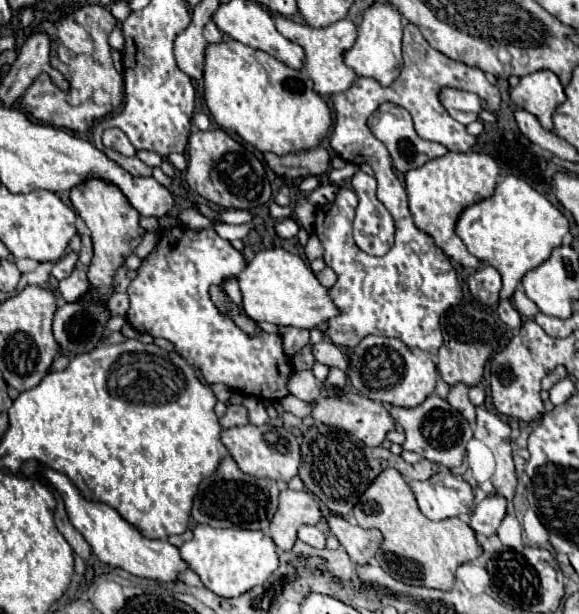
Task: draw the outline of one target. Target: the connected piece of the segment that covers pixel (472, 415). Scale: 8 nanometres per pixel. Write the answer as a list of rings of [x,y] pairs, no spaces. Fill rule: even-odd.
[[[456,384],[450,388],[450,394],[448,394],[448,402],[468,420],[468,422],[474,422],[476,420],[476,410],[472,406],[472,402],[468,400],[468,386],[464,384]]]

